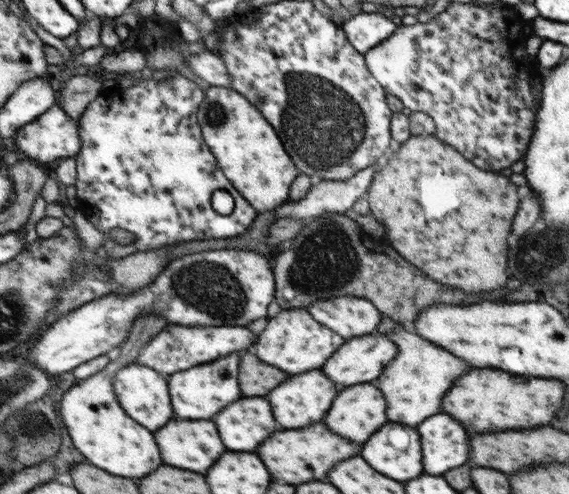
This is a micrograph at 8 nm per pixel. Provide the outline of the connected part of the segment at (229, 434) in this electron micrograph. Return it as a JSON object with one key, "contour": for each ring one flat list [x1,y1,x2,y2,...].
{"contour":[[239,398,215,418,223,444,233,452,255,450,269,434,277,430,271,406,265,398]]}

